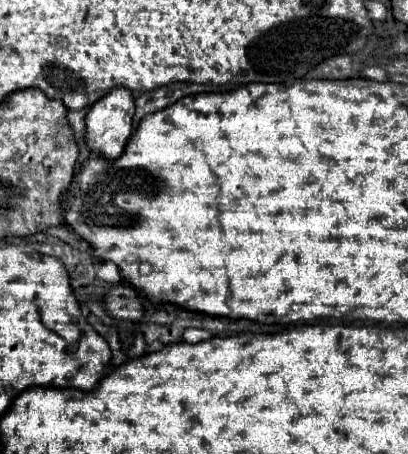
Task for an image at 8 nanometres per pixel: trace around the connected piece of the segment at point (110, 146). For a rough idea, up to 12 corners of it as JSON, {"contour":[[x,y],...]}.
{"contour":[[112,90],[86,114],[90,150],[122,156],[132,136],[134,94]]}

